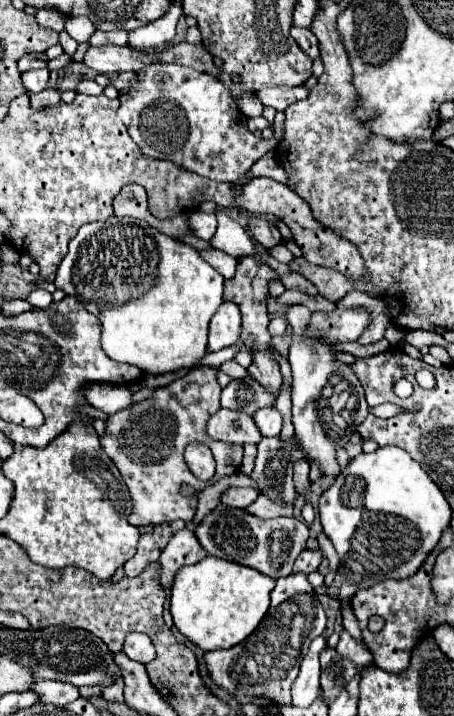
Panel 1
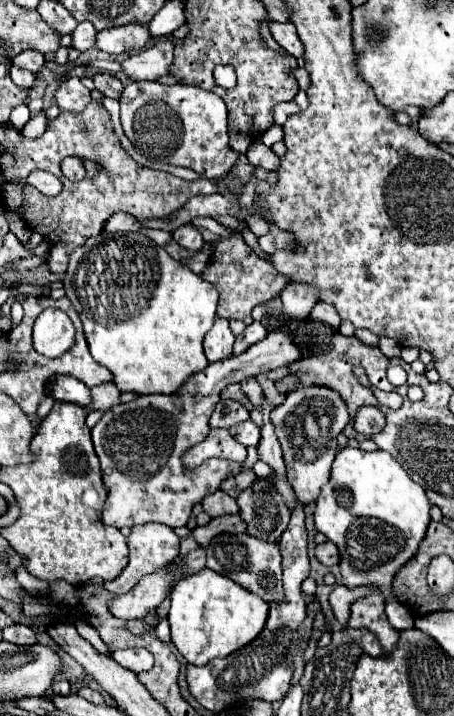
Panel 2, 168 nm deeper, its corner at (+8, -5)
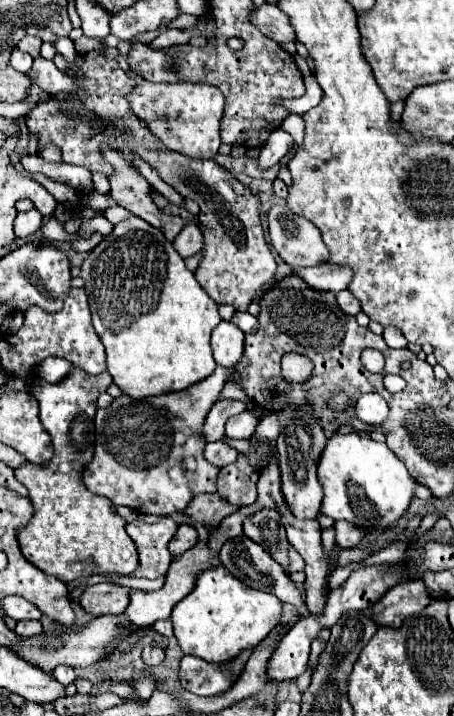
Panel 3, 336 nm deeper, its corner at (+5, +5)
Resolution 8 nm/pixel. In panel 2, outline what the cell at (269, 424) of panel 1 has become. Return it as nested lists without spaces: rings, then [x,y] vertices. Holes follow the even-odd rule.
[[[246,420],[246,422],[240,422],[240,424],[232,426],[230,432],[244,446],[258,446],[258,442],[260,442],[260,428],[252,420]]]

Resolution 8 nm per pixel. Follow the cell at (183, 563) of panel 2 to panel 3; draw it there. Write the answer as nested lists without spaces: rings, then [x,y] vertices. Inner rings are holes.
[[[115,584],[87,586],[87,590],[79,598],[79,604],[93,616],[121,614],[129,604],[129,588],[119,588]]]

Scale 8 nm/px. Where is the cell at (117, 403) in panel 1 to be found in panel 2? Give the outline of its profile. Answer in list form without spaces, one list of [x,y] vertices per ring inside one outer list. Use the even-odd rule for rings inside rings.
[[[54,378],[54,382],[50,382],[50,396],[60,402],[74,402],[82,408],[90,408],[92,404],[90,388],[76,378]]]

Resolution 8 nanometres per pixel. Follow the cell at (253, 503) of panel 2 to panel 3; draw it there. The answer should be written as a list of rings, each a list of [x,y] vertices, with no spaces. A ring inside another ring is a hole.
[[[265,510],[257,512],[257,516],[249,516],[249,520],[243,522],[243,532],[253,542],[263,546],[269,552],[269,556],[283,566],[285,572],[289,572],[289,542],[277,512]]]

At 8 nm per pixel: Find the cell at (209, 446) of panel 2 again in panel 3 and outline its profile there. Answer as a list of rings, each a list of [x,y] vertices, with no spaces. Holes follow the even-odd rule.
[[[217,440],[217,442],[209,442],[209,444],[205,446],[203,456],[205,456],[205,460],[209,460],[213,466],[223,468],[223,466],[233,464],[233,462],[237,460],[239,452],[237,452],[237,450],[233,450],[231,446],[227,446],[225,442]]]

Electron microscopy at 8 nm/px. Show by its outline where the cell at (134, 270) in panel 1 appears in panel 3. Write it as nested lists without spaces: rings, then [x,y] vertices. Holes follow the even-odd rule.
[[[127,216],[81,266],[93,326],[107,352],[107,372],[131,398],[185,390],[213,374],[211,332],[221,322],[217,304],[185,268],[163,232],[139,216]]]

